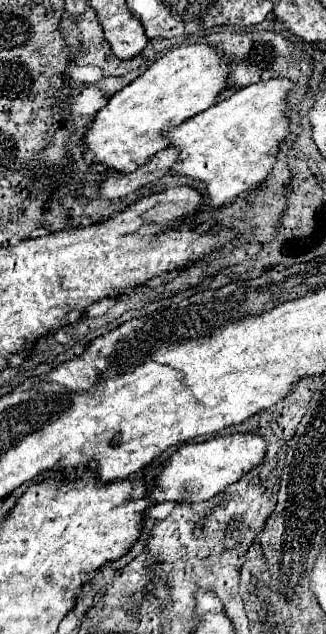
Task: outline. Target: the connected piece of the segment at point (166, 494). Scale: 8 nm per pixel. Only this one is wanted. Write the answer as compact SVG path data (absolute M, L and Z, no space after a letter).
M231 434L217 436L199 444L181 446L169 462L165 462L163 470L155 480L155 488L151 498L155 502L203 502L223 492L227 486L235 484L245 476L251 468L259 466L265 458L267 444L259 434Z

